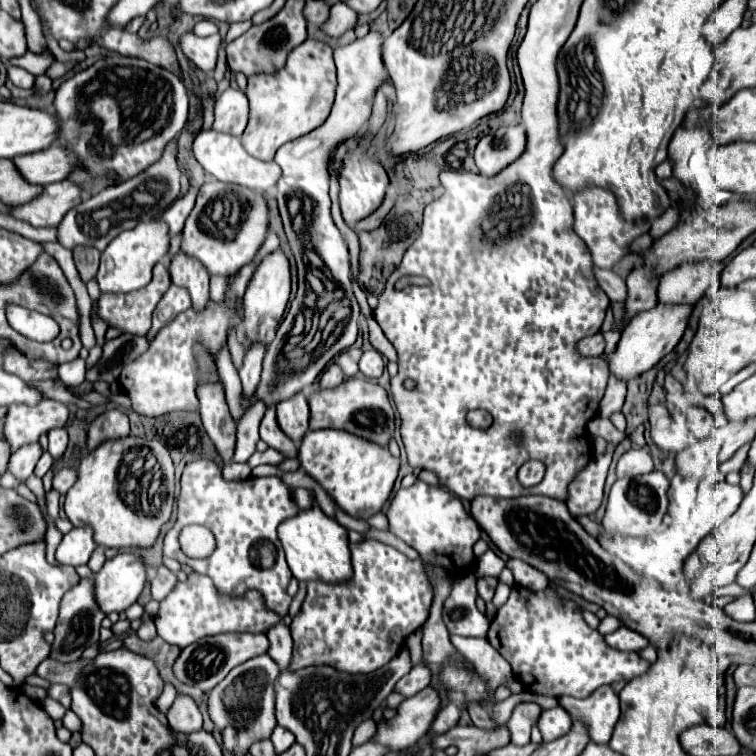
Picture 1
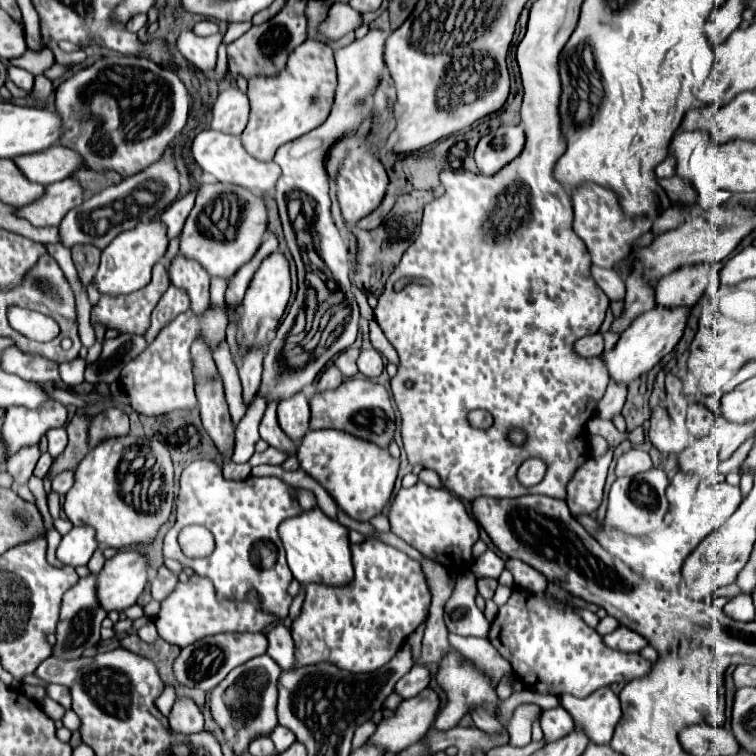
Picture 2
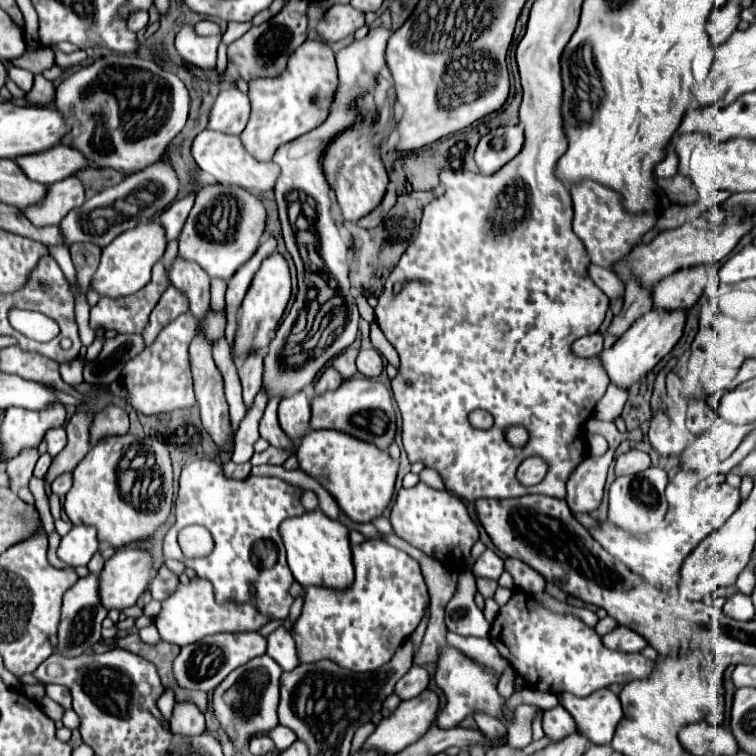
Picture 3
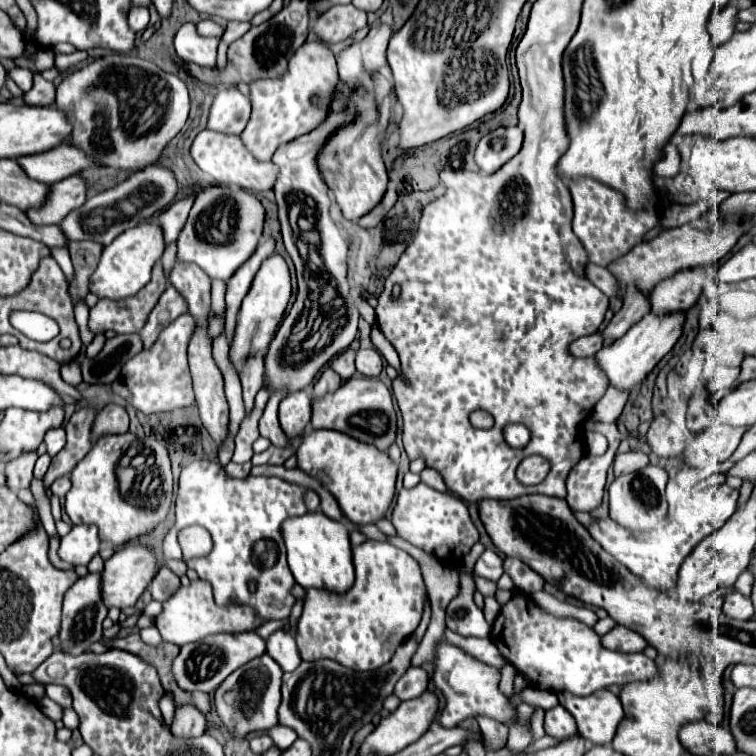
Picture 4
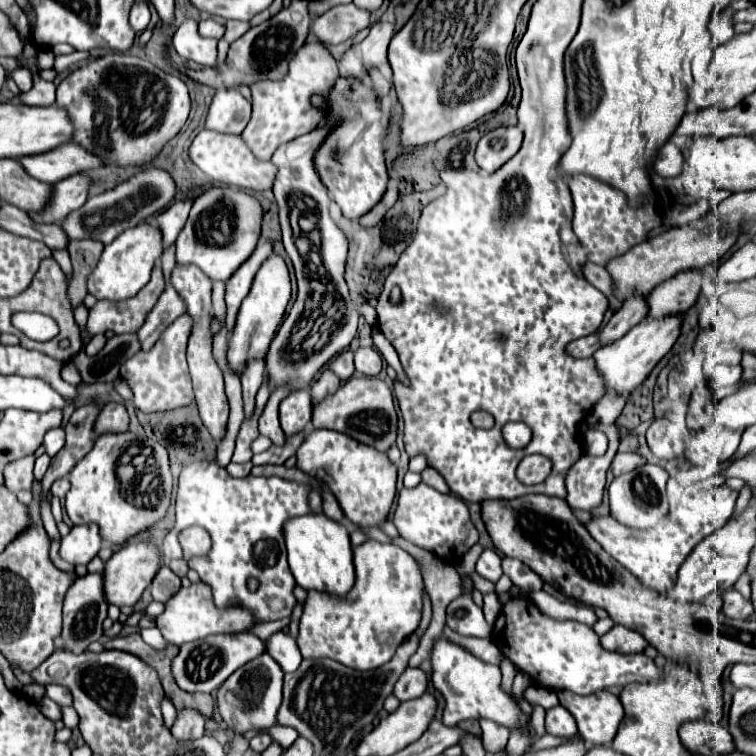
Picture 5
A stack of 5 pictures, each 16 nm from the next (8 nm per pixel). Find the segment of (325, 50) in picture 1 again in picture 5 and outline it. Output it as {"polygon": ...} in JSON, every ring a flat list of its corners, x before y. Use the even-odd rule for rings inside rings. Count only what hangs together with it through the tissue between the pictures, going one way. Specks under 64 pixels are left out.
{"polygon":[[304,44,296,56,290,60,290,72,284,76,284,80,272,82,266,80,262,84,254,84,252,90,252,118,242,132,246,144,260,160,270,160,274,150,280,144,286,144,312,128,320,122,320,112,310,104,310,98,314,94,326,94,328,88,338,78,338,66,336,60,330,56,330,52,320,44]]}

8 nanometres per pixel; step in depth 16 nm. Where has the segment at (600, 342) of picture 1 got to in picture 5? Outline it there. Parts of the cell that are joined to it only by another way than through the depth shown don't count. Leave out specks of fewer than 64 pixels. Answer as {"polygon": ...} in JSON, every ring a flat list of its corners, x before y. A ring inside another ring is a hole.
{"polygon":[[592,334,592,336,584,336,584,338,578,338,578,340,572,340,566,346,566,354,572,356,572,358,590,358,598,348,600,348,598,336]]}

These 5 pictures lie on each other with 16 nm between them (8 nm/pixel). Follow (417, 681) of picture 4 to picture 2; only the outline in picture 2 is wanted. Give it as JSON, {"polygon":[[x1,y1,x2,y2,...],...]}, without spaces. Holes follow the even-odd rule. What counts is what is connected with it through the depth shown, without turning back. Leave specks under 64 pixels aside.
{"polygon":[[412,666,408,674,404,674,396,684,396,694,402,698,418,696,430,682,430,672,424,666]]}

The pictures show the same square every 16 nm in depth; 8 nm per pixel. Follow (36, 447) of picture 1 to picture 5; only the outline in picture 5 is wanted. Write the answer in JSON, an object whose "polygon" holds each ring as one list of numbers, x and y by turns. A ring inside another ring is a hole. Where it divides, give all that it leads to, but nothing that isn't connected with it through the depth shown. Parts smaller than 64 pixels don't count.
{"polygon":[[34,454,22,458,22,460,16,460,12,464,8,464,4,468,4,486,18,494,20,490,32,490,32,484,34,484,34,474,32,474,32,468,34,468]]}

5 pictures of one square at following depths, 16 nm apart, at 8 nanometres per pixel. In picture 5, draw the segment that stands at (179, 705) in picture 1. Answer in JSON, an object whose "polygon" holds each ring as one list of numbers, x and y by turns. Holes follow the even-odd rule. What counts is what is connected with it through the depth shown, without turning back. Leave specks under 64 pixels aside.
{"polygon":[[182,710,178,712,178,718,170,732,180,742,198,740,204,736,204,716,200,716,196,710]]}

